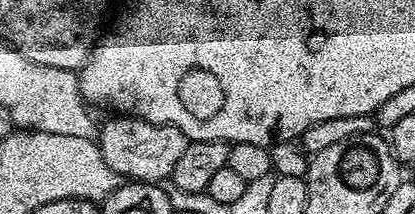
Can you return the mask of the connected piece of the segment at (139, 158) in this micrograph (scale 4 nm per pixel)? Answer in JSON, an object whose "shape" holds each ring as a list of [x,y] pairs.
{"shape":[[[119,115],[111,117],[107,124],[104,122],[100,126],[97,142],[109,169],[113,169],[124,180],[163,181],[173,173],[173,165],[177,165],[181,153],[185,153],[189,140],[177,128],[169,127],[166,123],[150,123],[144,119],[136,119],[133,115]]]}

